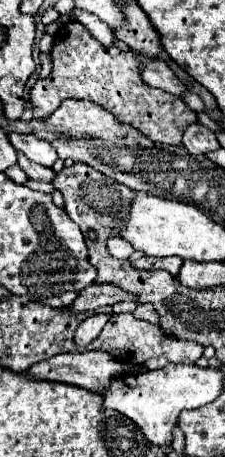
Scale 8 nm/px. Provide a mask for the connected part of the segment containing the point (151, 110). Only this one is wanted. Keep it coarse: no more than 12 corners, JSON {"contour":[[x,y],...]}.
{"contour":[[78,21],[58,29],[34,119],[86,99],[148,139],[180,145],[196,113],[110,57]]}

